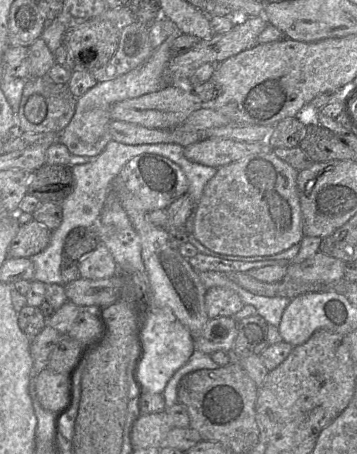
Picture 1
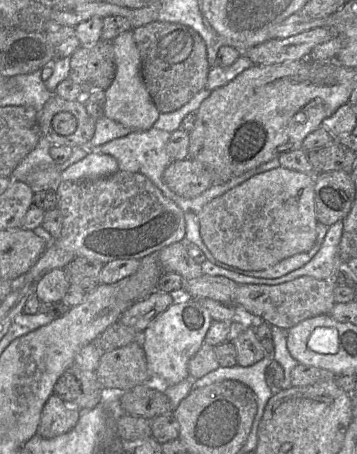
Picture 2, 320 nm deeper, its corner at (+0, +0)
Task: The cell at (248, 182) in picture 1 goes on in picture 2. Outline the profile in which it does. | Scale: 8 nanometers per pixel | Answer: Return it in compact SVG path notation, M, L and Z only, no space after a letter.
M279 166L257 174L205 204L199 213L203 243L221 262L261 270L310 250L317 238L315 174Z

